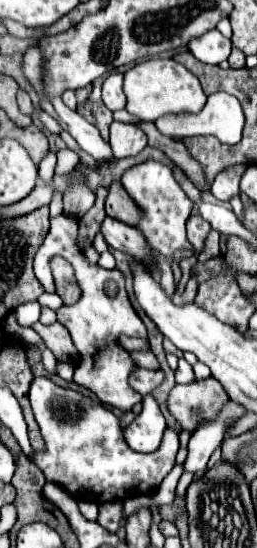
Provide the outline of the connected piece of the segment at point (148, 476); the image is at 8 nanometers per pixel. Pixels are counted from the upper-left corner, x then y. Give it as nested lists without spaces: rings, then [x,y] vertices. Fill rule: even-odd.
[[[35,377],[31,381],[29,399],[45,441],[45,449],[33,451],[31,461],[43,471],[47,481],[63,487],[77,501],[101,503],[149,495],[175,465],[179,435],[171,427],[167,427],[161,447],[155,453],[137,453],[127,445],[119,419],[89,395],[59,387],[49,377]]]

